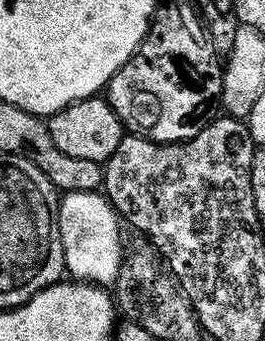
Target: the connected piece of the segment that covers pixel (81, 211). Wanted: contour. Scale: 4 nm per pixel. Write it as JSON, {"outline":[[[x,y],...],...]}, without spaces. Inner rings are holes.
{"outline":[[[99,191],[63,193],[59,200],[58,234],[61,235],[64,270],[81,283],[111,287],[122,265],[120,218]]]}

